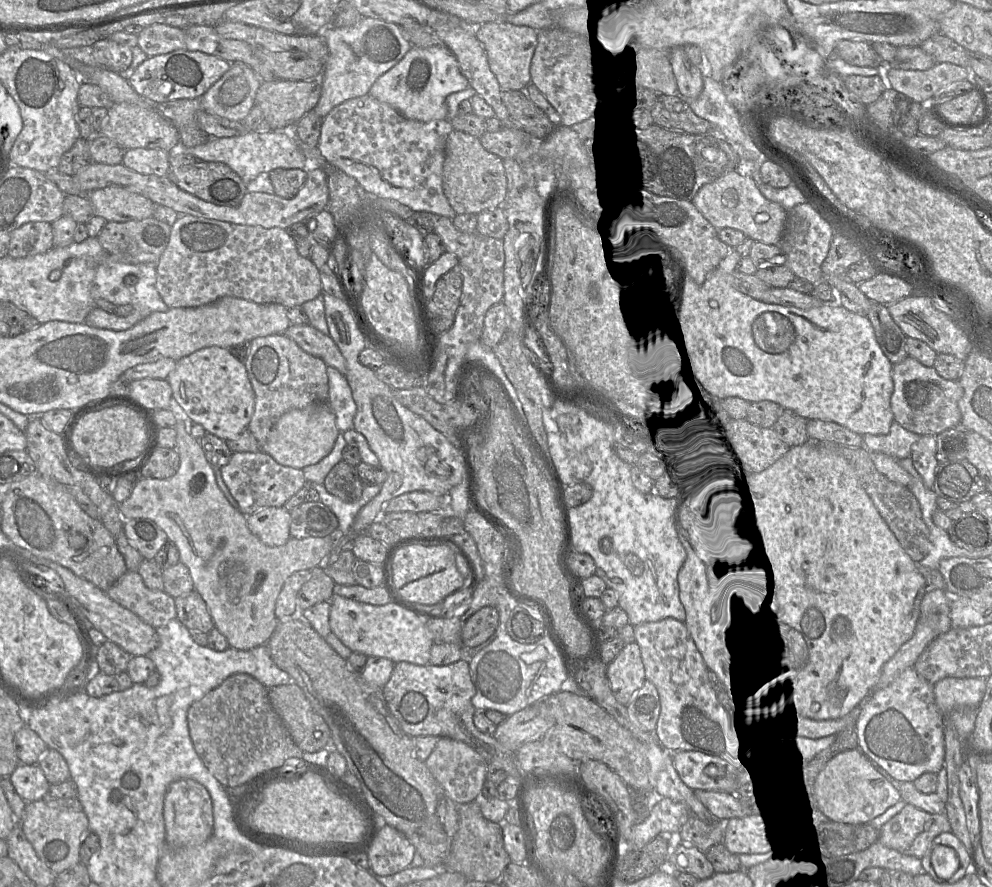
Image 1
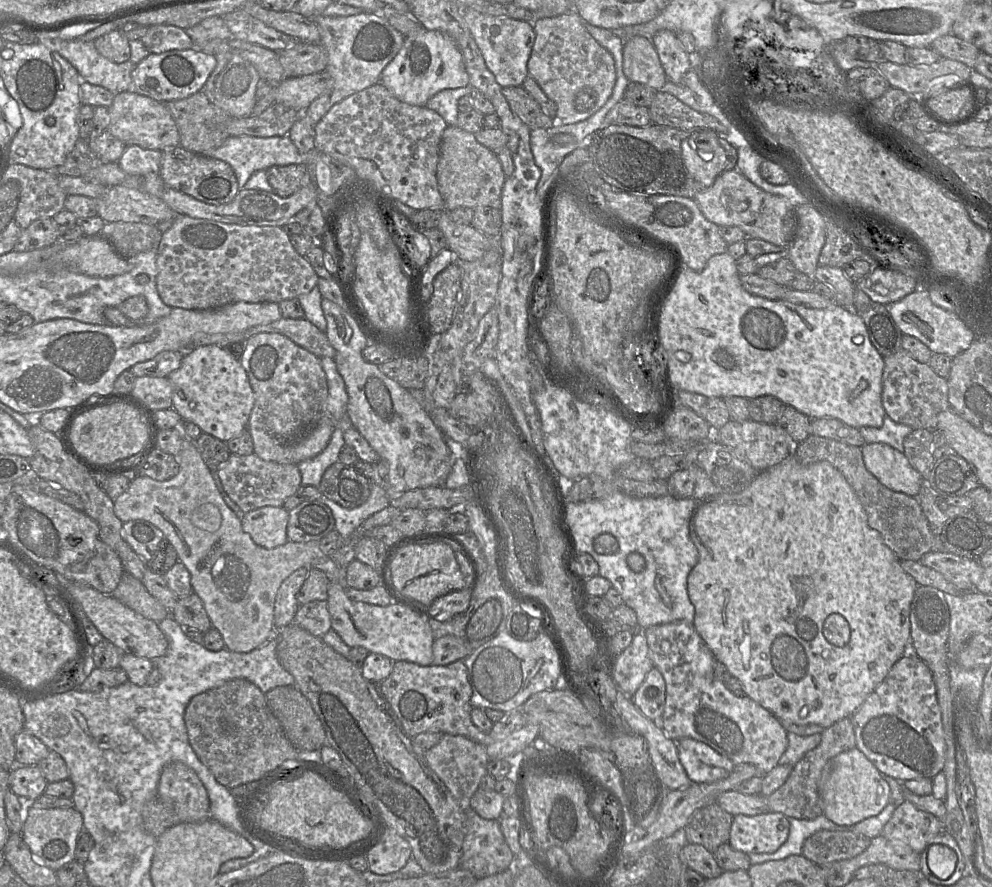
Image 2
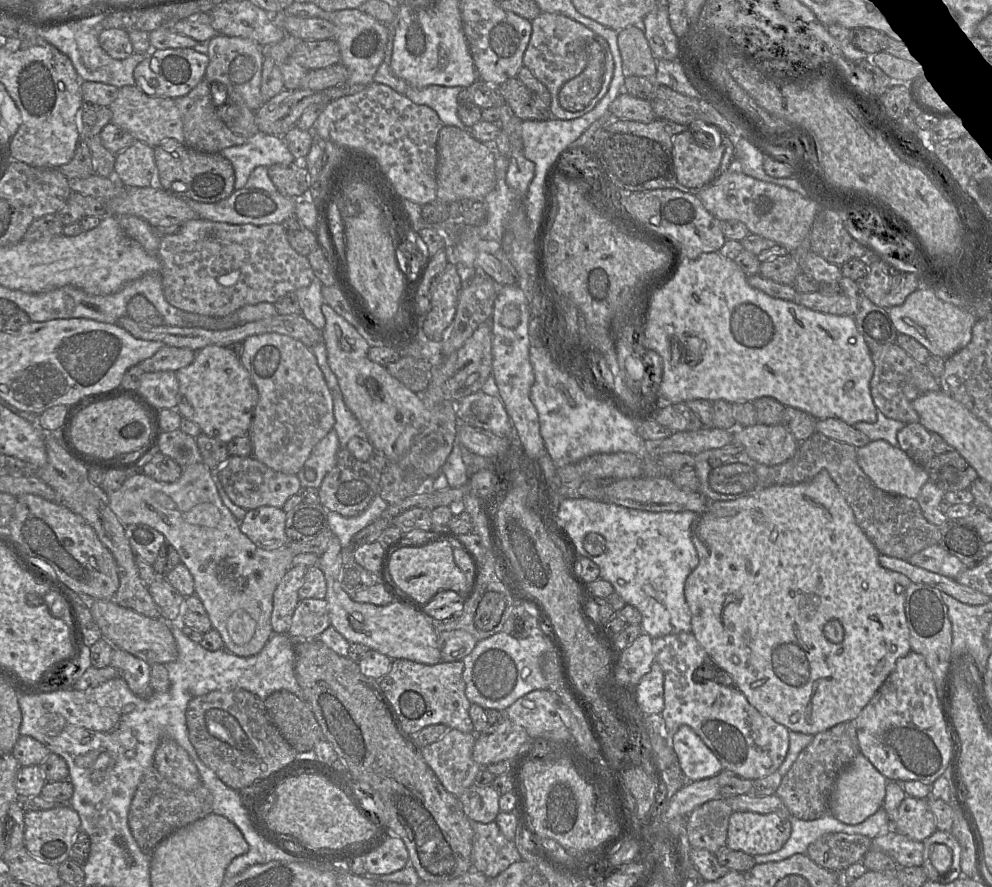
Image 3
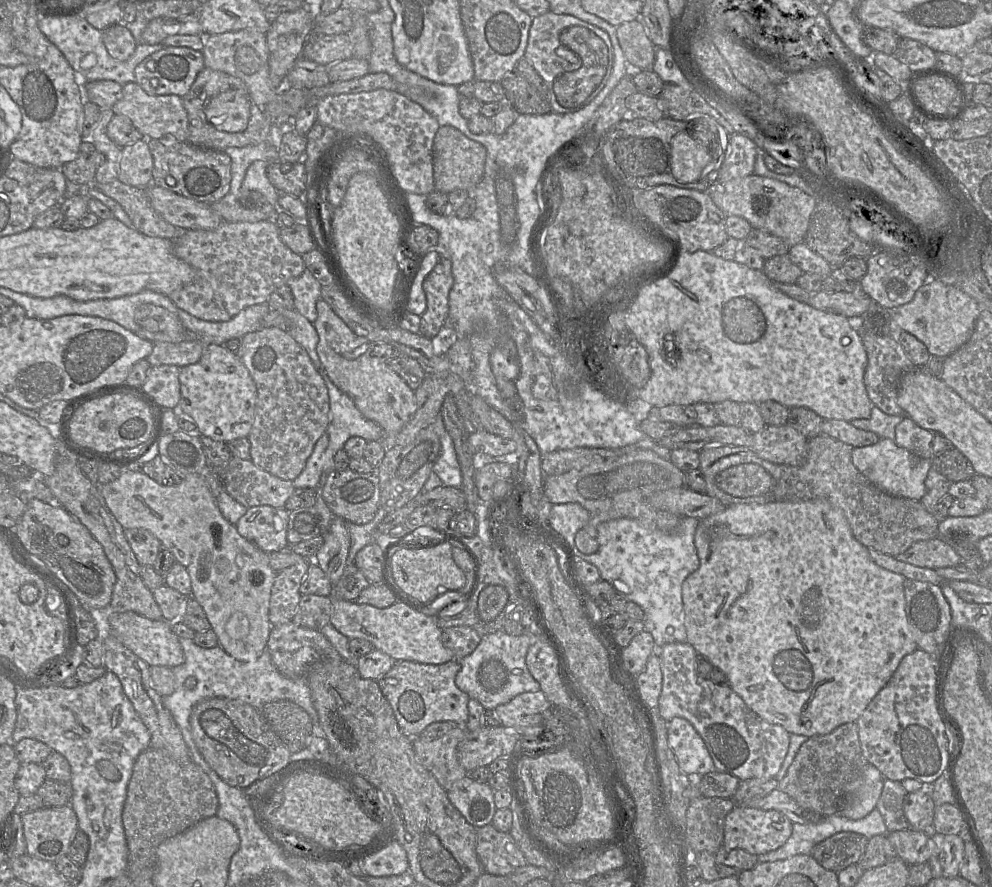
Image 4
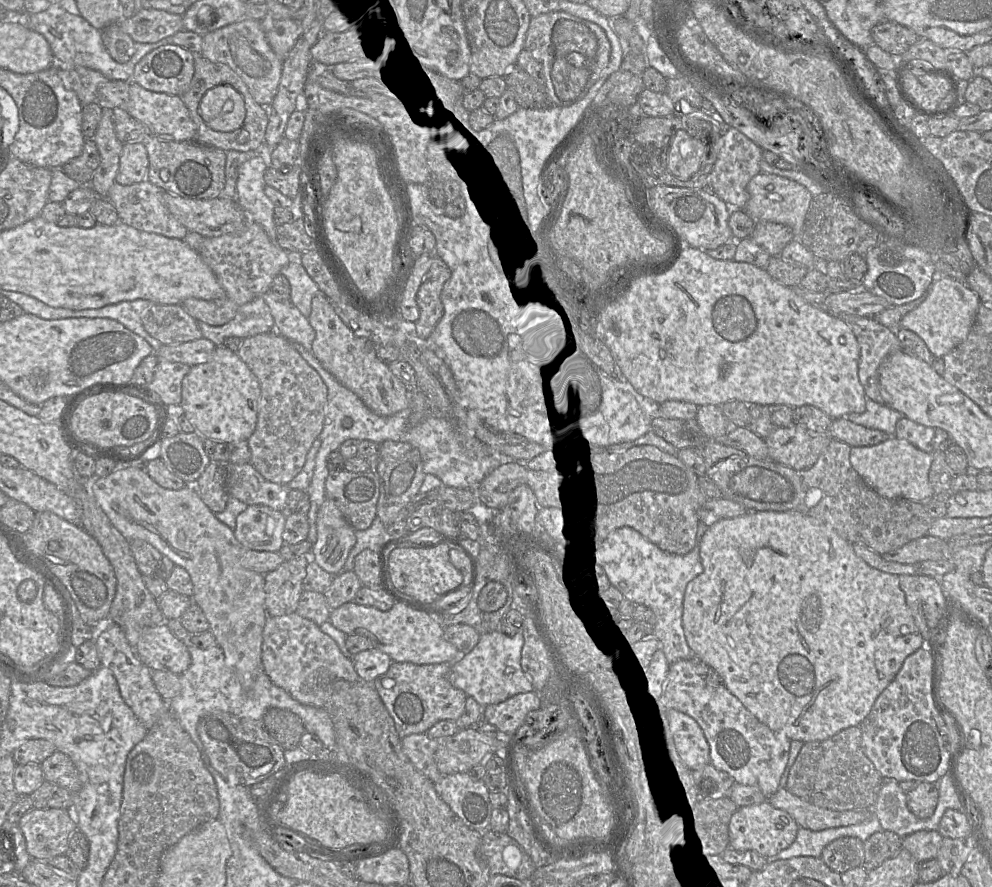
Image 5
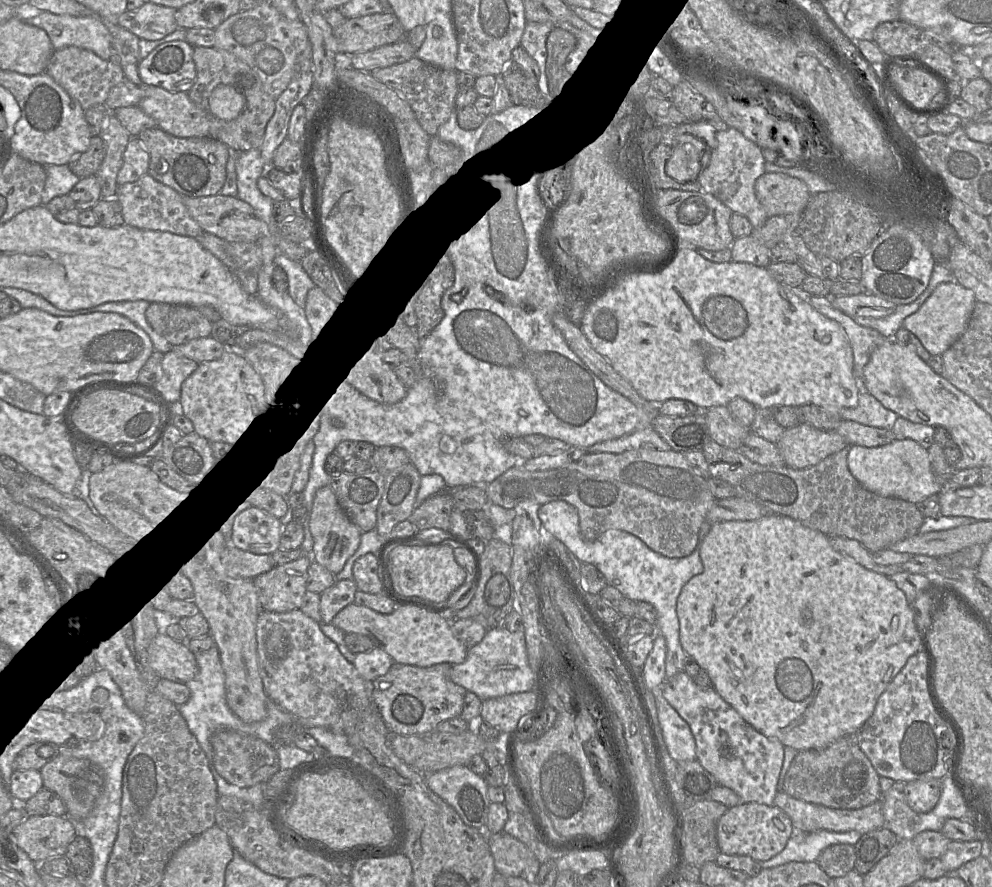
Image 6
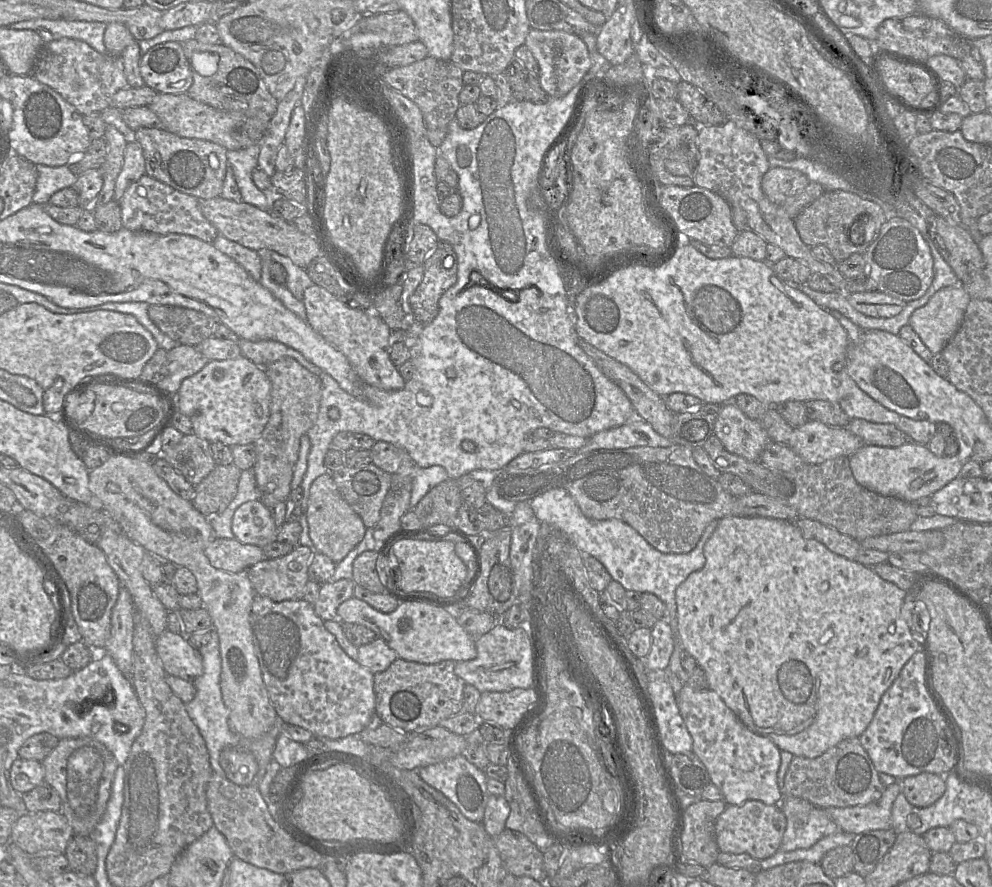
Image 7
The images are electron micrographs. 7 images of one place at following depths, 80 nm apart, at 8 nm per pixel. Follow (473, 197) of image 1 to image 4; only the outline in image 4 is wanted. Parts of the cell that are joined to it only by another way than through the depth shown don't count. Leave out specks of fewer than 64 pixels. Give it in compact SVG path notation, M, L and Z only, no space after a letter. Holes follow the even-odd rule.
M450 125L440 126L433 140L435 189L446 194L456 189L473 191L483 177L486 153L482 144L469 139L457 128Z

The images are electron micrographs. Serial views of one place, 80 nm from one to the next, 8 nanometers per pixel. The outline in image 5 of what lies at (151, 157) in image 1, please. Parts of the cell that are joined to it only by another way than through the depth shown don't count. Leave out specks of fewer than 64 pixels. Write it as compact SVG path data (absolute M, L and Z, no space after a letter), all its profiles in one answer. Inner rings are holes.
M140 141L123 143L119 170L115 182L131 185L147 179L149 158L147 149Z

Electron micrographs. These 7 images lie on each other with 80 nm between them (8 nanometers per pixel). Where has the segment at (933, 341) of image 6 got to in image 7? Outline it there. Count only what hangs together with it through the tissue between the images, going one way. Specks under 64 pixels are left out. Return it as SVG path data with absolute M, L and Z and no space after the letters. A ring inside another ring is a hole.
M961 284L942 288L911 314L908 324L933 355L940 353L959 329L970 300Z

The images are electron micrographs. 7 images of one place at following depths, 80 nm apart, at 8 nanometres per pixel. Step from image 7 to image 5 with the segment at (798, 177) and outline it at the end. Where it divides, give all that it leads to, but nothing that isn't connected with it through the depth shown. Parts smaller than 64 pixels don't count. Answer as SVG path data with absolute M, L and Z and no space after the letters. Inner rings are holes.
M760 172L747 185L748 201L744 206L745 213L755 222L773 222L789 226L799 239L807 211L813 196L801 184L791 179Z

